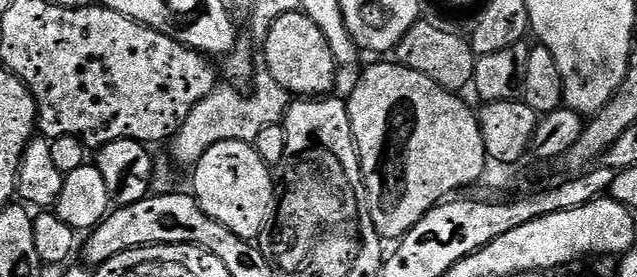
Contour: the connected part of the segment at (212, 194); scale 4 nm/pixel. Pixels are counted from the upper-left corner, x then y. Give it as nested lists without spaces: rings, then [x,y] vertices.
[[[217,142],[209,150],[205,150],[203,157],[193,165],[195,172],[195,200],[205,210],[209,218],[221,222],[233,234],[241,238],[254,241],[263,231],[263,224],[271,215],[271,209],[275,203],[275,180],[272,169],[257,154],[257,150],[251,144],[245,142]]]

